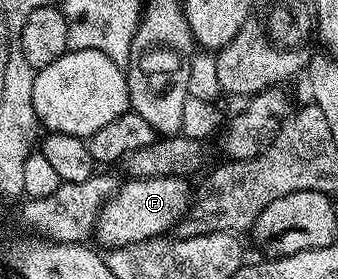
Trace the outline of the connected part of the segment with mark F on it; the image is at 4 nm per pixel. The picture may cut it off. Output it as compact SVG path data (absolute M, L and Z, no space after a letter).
M182 176L124 179L118 190L103 203L95 223L94 239L99 239L104 249L110 250L168 235L192 206L193 188L187 184L190 183Z

